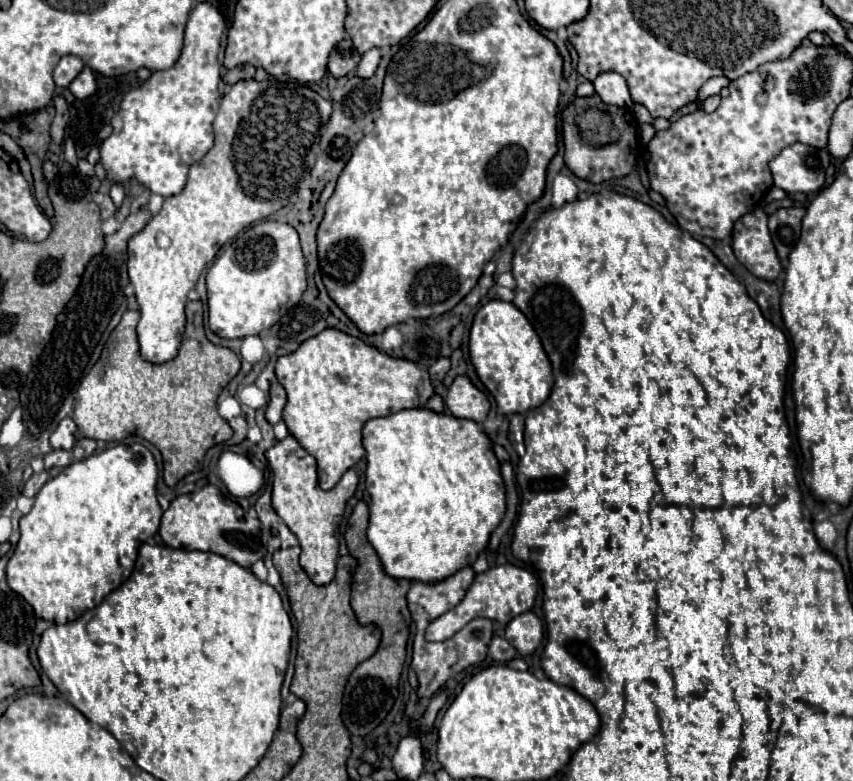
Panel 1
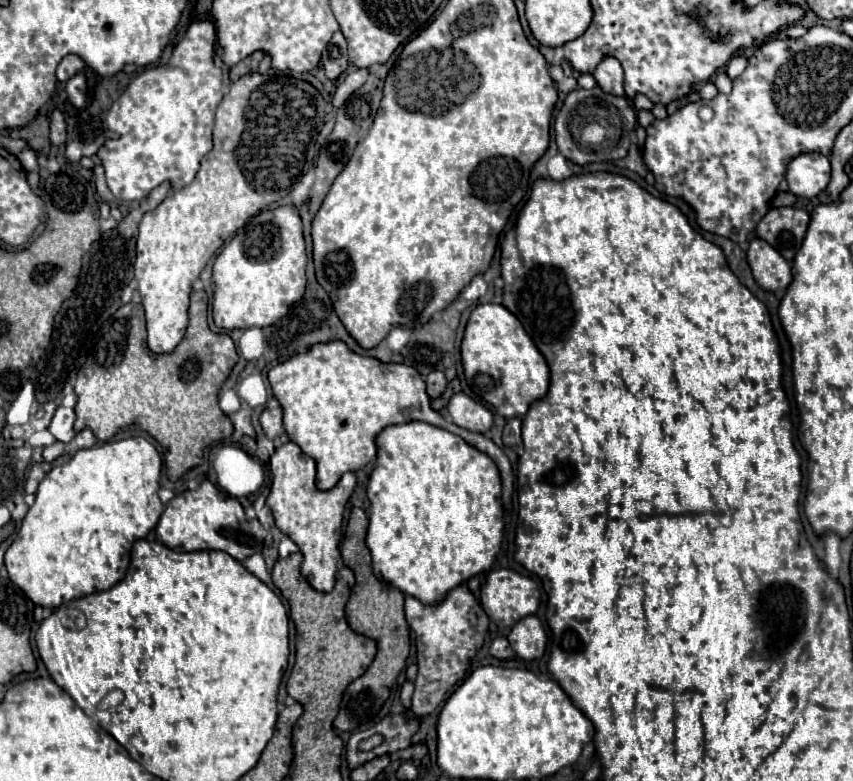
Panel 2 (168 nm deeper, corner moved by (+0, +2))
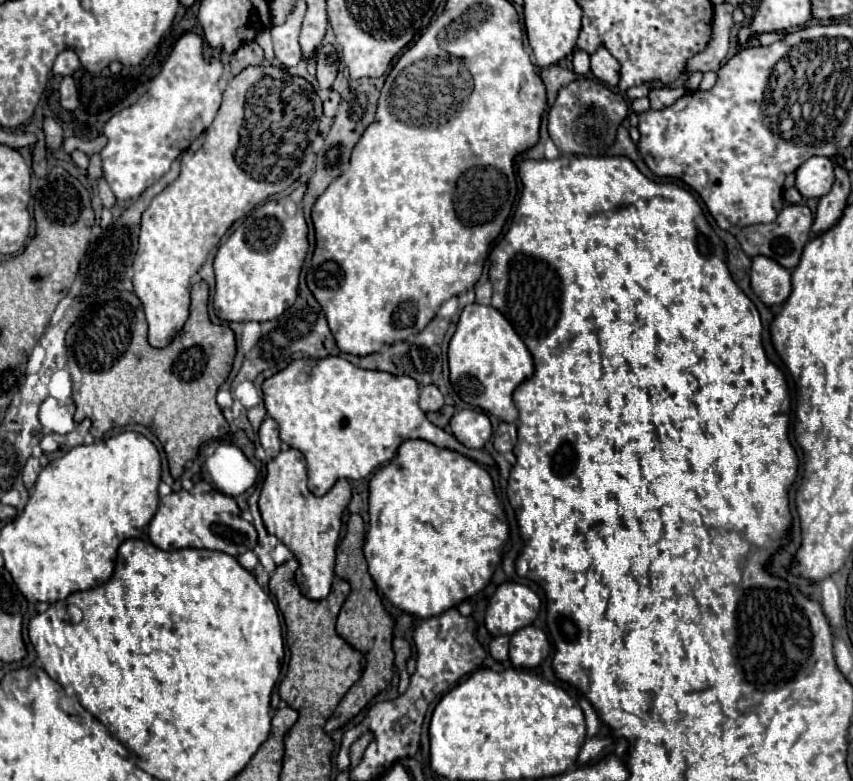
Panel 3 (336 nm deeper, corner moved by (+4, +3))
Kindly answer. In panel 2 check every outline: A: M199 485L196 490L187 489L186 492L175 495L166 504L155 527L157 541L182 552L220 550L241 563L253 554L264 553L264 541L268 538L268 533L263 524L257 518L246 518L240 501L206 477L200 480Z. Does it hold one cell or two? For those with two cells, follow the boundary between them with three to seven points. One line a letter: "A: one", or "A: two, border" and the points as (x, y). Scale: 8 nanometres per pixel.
A: one

